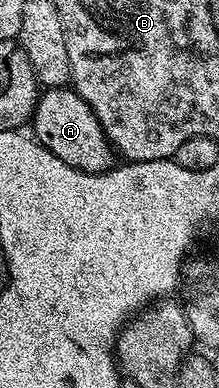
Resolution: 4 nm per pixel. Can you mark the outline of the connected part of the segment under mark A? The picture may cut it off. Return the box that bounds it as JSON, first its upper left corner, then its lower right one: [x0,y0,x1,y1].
[33,86,113,175]

